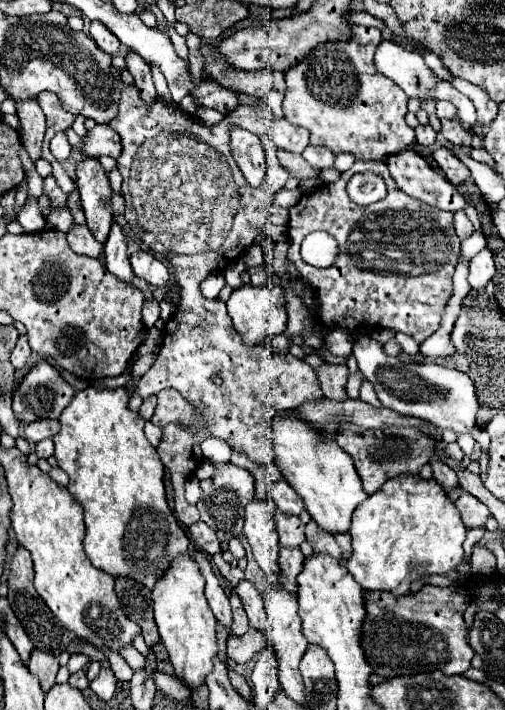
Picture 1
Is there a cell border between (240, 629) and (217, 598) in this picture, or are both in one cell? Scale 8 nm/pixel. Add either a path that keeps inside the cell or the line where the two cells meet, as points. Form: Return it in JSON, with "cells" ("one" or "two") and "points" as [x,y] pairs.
{"cells":"two","points":[[229,597],[231,609],[233,612],[231,633]]}

